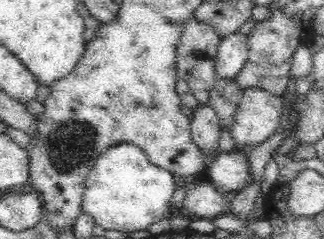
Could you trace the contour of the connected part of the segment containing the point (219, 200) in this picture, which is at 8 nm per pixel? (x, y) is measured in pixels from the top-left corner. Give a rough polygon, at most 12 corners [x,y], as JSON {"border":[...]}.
{"border":[[207,172],[183,188],[182,207],[192,219],[211,221],[228,213],[227,197]]}

